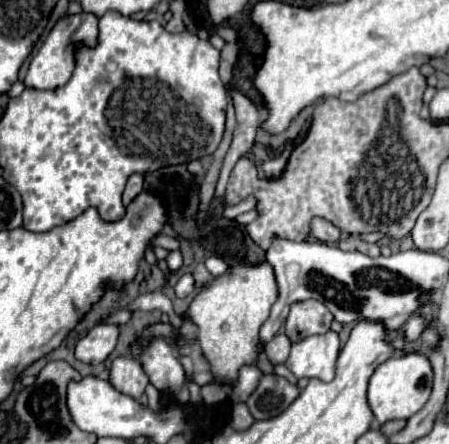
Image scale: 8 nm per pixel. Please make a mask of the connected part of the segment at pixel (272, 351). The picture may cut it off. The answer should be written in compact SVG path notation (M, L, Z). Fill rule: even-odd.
M285 333L275 335L267 345L265 345L265 353L269 357L271 363L285 363L289 353L291 353L291 341Z

